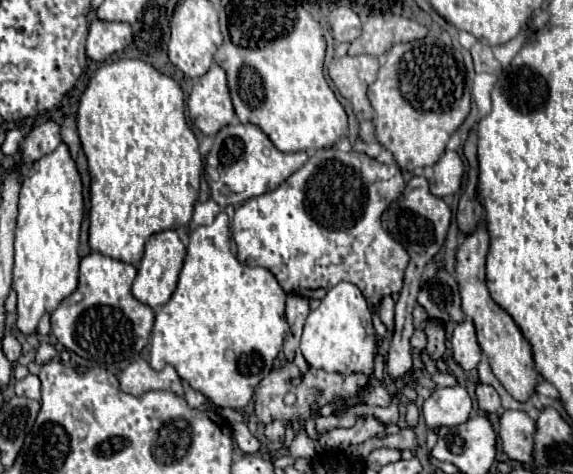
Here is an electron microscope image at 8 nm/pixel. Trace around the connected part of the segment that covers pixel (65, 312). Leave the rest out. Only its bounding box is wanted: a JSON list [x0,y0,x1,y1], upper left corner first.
[52,253,154,367]

